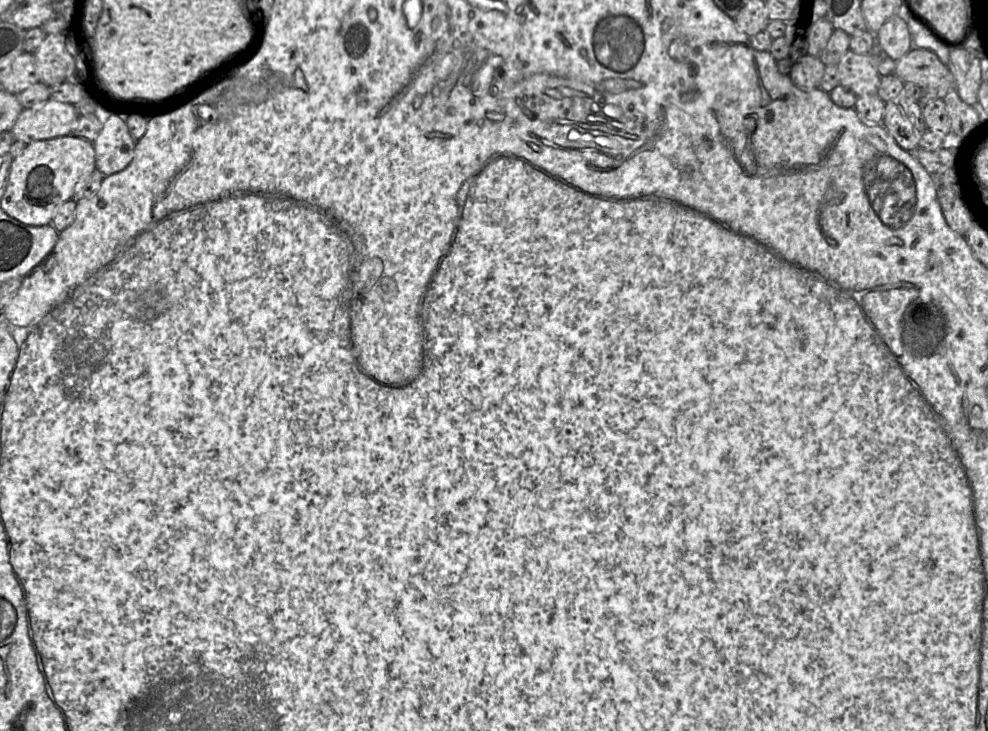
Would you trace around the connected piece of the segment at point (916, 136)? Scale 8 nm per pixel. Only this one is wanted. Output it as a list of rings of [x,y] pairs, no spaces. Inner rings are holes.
[[[886,103],[882,125],[904,150],[912,151],[918,148],[922,133],[901,112],[897,104]]]

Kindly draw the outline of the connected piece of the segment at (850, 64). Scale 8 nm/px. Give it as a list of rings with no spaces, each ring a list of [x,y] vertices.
[[[848,51],[837,65],[840,85],[850,88],[858,97],[877,94],[881,76],[868,55]]]

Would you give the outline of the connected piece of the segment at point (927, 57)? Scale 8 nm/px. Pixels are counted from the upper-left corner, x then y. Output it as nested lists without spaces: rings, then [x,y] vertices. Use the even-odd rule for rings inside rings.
[[[913,48],[896,62],[894,74],[906,84],[927,89],[937,87],[939,79],[949,76],[949,71],[934,52]]]

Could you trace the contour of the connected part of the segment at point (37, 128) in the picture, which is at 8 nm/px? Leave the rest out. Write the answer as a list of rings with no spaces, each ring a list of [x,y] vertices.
[[[49,99],[24,109],[11,133],[25,144],[64,137],[72,133],[78,118],[74,105]]]

